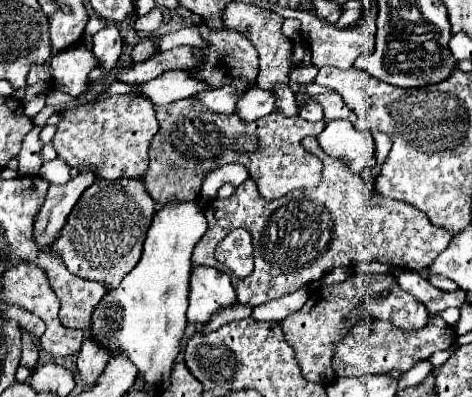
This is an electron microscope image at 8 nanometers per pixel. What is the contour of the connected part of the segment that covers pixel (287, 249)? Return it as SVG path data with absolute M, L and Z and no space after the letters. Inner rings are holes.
M307 136L303 140L303 146L307 150L315 152L315 156L323 160L323 180L317 188L297 190L297 192L291 192L279 200L265 200L257 192L255 182L251 182L251 178L247 178L241 186L237 186L237 190L231 198L213 200L213 202L209 202L209 206L205 210L205 218L209 222L209 228L193 250L193 262L195 264L207 264L207 266L213 266L217 270L232 274L213 256L217 242L235 228L247 228L253 236L255 262L257 262L253 274L243 278L243 280L237 276L231 276L231 284L237 292L239 304L259 306L259 304L271 302L275 298L291 294L293 290L301 288L303 284L309 284L317 278L321 278L323 274L331 272L331 268L335 268L335 266L355 266L363 260L379 260L379 262L385 262L391 266L419 270L419 268L431 264L437 258L437 254L449 246L451 234L447 234L447 230L433 226L429 222L427 214L423 214L415 206L405 204L401 200L389 200L389 198L383 198L381 194L377 194L373 188L369 188L363 182L363 178L359 174L353 174L343 160L325 154L315 136Z

